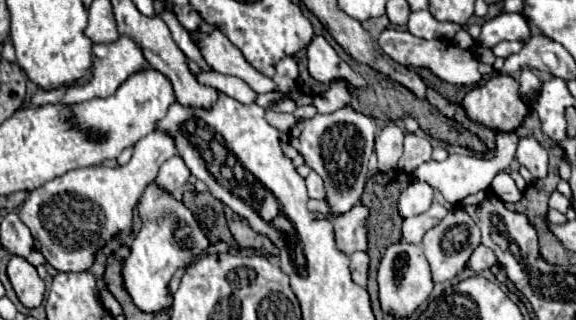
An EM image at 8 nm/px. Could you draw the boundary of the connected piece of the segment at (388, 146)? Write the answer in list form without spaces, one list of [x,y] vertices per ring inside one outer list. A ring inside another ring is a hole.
[[[389,122],[377,134],[377,158],[379,158],[379,172],[391,172],[397,168],[397,162],[403,154],[403,130]]]

